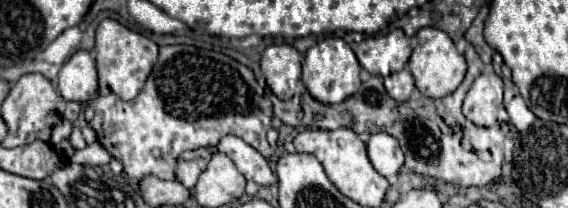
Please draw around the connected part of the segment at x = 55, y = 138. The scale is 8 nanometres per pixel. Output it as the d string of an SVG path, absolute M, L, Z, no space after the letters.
M67 119L59 121L59 125L55 125L55 129L51 131L51 143L57 145L57 143L61 143L63 139L69 139L71 129L73 129L73 127L71 127L71 121L67 121Z

